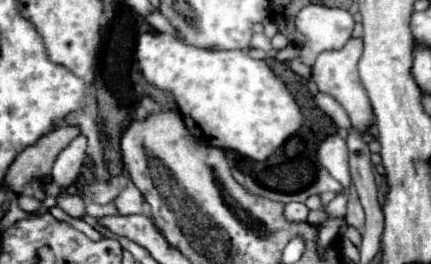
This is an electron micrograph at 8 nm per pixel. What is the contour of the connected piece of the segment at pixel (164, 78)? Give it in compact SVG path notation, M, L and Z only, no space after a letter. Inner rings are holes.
M143 33L136 46L143 77L159 89L171 91L179 113L191 133L199 127L212 146L233 149L249 159L265 161L303 125L303 113L285 83L265 61L249 57L243 49L209 51L185 45L167 33Z

